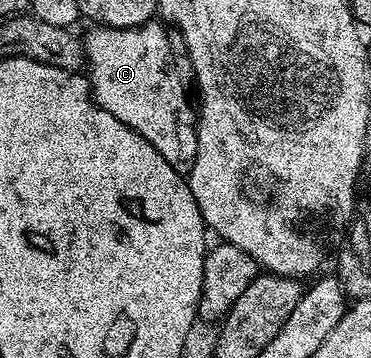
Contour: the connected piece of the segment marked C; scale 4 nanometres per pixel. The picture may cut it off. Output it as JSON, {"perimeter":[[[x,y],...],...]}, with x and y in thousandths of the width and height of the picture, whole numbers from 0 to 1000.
{"perimeter":[[[404,59],[380,75],[243,73],[243,87],[224,98],[235,218],[251,279],[264,293],[288,304],[299,327],[321,327],[332,349],[364,360],[388,388],[407,394],[407,405],[418,405],[418,416],[439,427],[439,439],[461,464],[499,472],[518,458],[531,425],[526,288],[515,274],[512,246],[507,254],[496,226],[488,223],[488,198],[477,190],[474,159],[466,156],[466,120],[445,89],[447,67],[423,61]]]}

